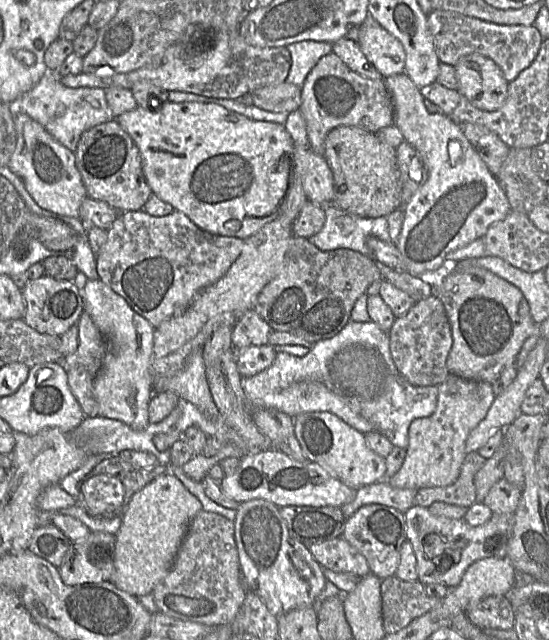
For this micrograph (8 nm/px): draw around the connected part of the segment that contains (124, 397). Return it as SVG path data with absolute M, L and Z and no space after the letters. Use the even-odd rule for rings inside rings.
M88 279L83 289L83 300L84 310L109 344L93 384L98 414L122 421L135 430L143 430L149 424L148 407L153 395L154 327L100 279Z

